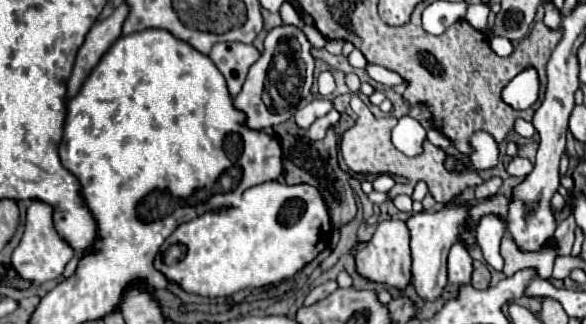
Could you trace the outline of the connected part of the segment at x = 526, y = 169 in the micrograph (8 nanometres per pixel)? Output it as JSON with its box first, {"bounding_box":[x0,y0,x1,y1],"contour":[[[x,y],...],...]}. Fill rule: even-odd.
{"bounding_box":[507,156,533,176],"contour":[[[515,156],[511,162],[509,162],[509,166],[507,166],[507,172],[511,174],[511,176],[529,176],[529,172],[533,170],[533,164],[527,160],[527,158],[519,158],[519,156]]]}

